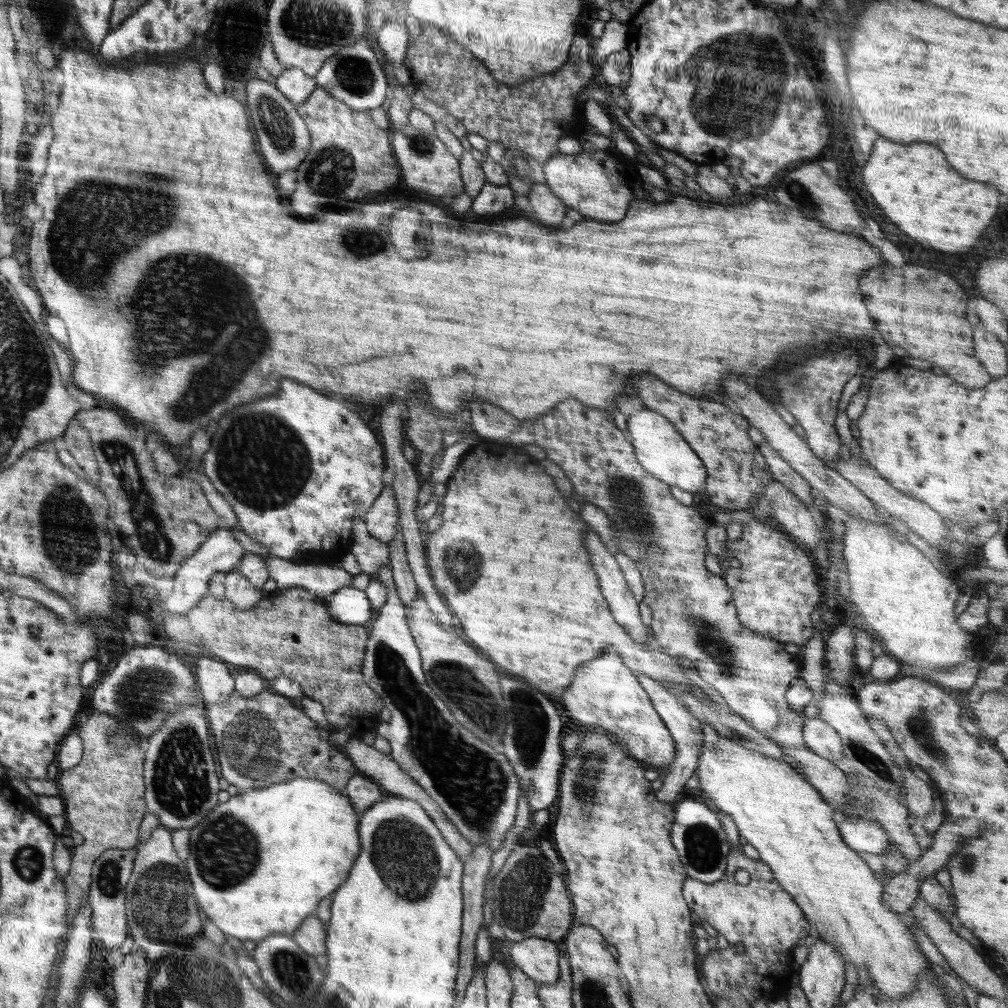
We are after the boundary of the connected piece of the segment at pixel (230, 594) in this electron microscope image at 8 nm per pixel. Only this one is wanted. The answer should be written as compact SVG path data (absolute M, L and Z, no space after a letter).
M237 569L226 572L225 599L236 609L249 610L258 605L262 592Z

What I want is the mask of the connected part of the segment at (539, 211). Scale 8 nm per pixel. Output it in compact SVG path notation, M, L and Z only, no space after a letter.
M546 184L531 186L527 198L532 204L532 215L546 224L560 224L566 216L567 206L550 190Z

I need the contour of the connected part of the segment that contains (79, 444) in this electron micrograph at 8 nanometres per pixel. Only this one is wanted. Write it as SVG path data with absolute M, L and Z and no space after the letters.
M77 420L68 423L68 428L60 438L54 440L57 450L67 450L84 469L87 481L99 488L99 466L92 450L90 435Z

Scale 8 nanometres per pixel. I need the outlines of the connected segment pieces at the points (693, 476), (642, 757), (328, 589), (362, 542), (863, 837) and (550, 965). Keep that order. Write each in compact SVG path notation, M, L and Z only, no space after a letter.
M645 408L627 417L627 435L642 468L670 486L698 492L705 485L707 468L676 427L658 412Z
M608 649L576 670L576 678L559 698L570 717L587 728L603 729L628 756L647 768L669 766L675 757L674 739L653 707L637 676L624 664L616 649Z
M273 555L263 557L269 579L274 580L278 592L293 587L306 588L318 598L332 597L342 587L352 586L352 576L332 564L294 564Z
M364 516L353 518L351 538L351 553L357 558L362 573L374 574L381 566L391 563L391 548L369 535Z
M862 818L842 820L839 828L843 841L854 851L881 855L889 850L889 836L878 821Z
M530 937L510 944L509 956L538 984L554 984L559 977L559 949L552 941Z

